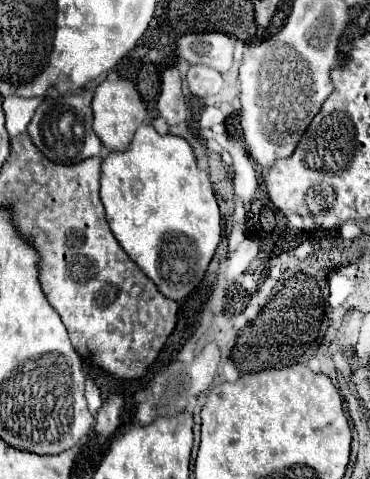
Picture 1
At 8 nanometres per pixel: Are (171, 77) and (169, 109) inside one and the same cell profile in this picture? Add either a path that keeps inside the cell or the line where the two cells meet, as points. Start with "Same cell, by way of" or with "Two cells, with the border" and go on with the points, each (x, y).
Same cell, by way of (169, 93)

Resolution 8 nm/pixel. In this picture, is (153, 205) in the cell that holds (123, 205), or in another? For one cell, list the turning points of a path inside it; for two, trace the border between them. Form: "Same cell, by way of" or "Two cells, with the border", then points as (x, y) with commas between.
Same cell, by way of (144, 201)

